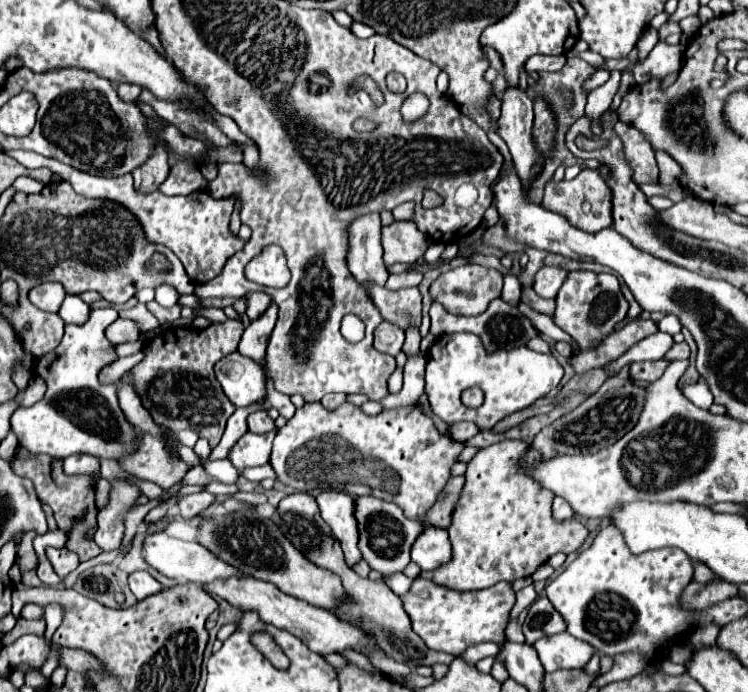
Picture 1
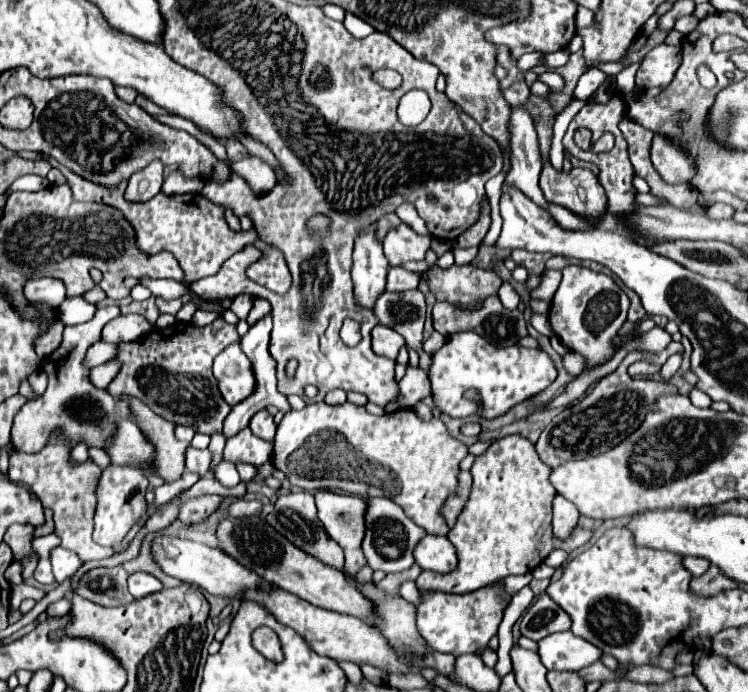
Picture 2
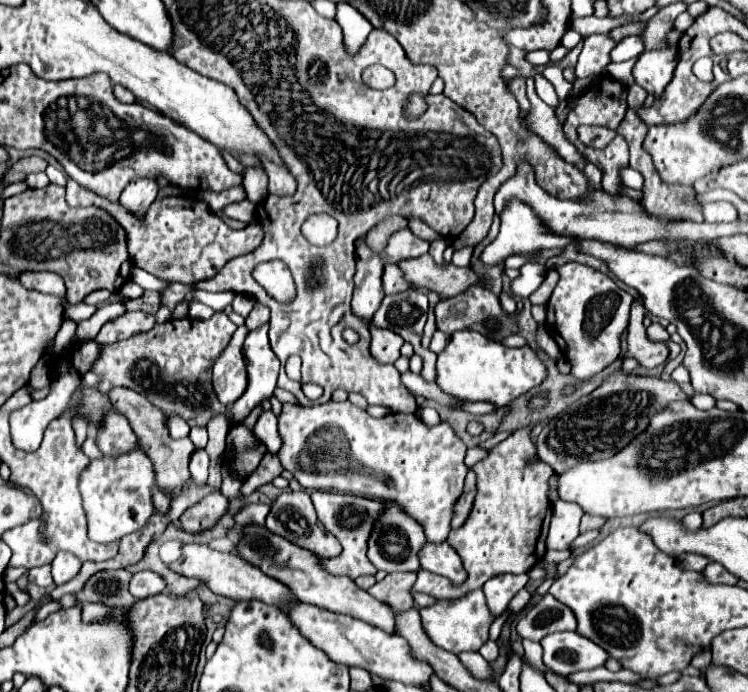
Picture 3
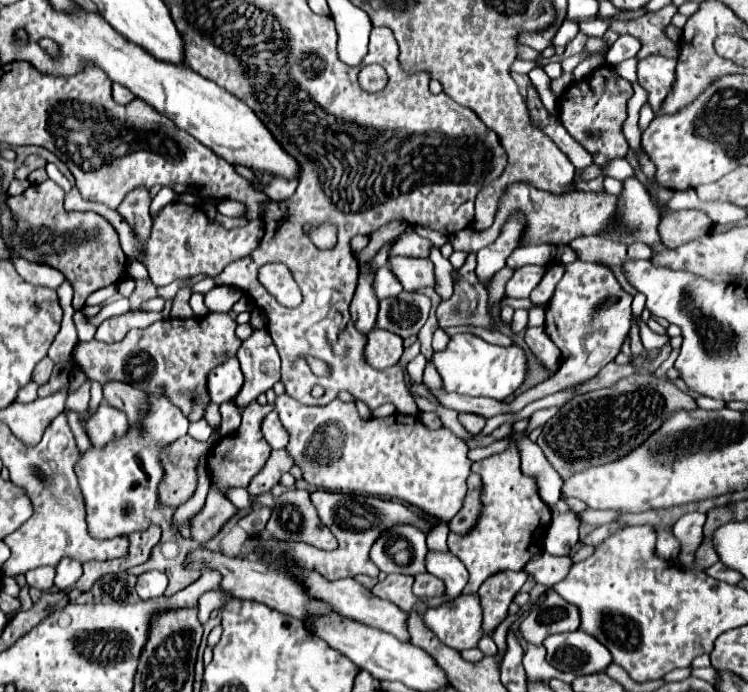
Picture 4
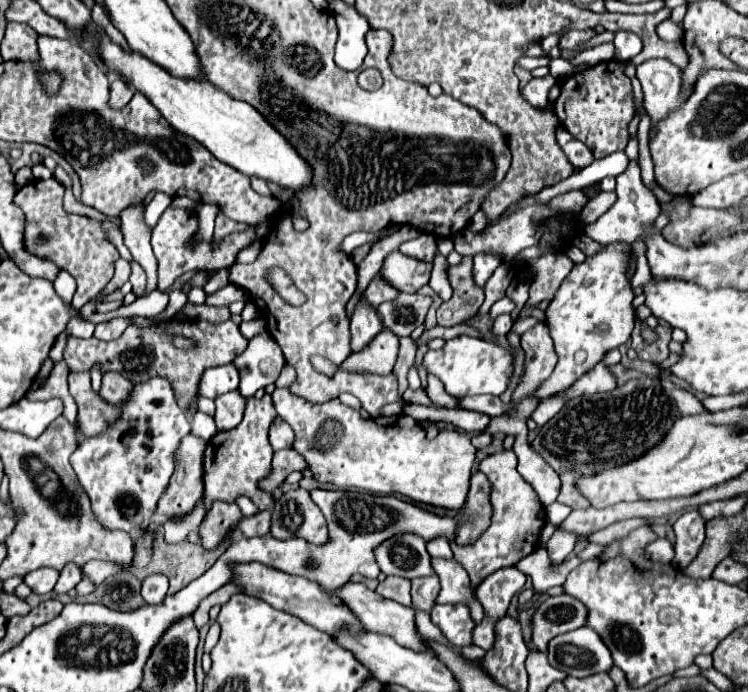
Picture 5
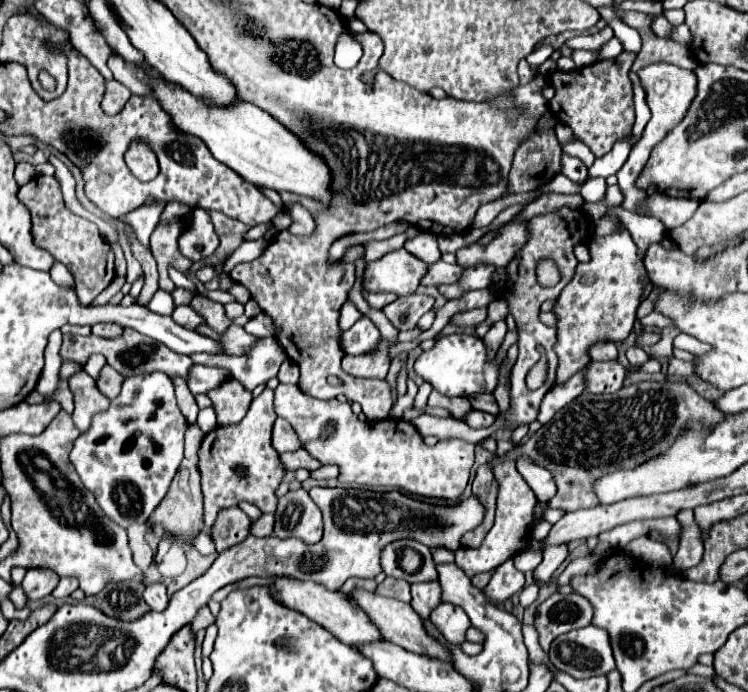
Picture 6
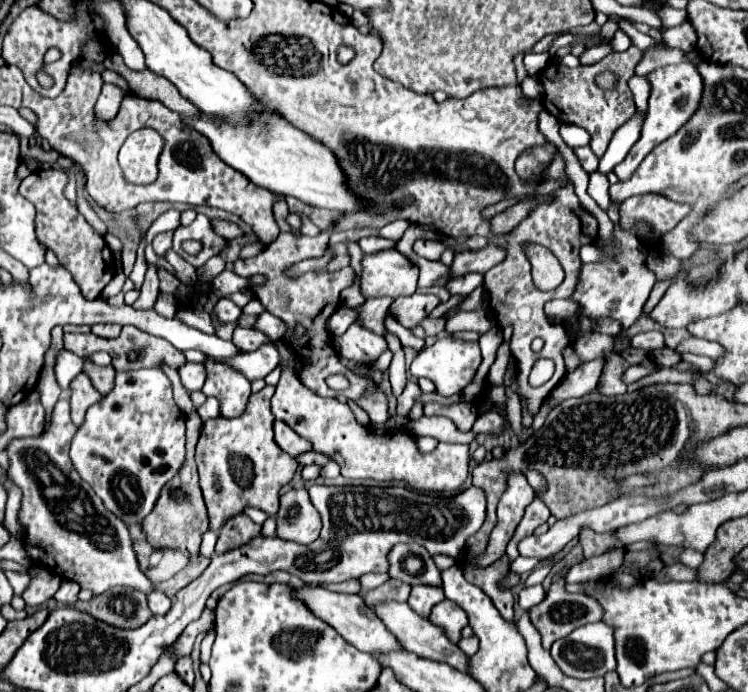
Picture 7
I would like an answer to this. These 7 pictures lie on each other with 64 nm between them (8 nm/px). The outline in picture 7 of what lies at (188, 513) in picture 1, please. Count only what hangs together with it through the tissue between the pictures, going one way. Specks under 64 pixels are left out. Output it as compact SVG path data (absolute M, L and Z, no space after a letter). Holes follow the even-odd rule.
M246 514L234 516L220 530L220 536L216 542L216 554L226 554L230 550L236 550L242 544L248 544L256 536L262 536L262 528L258 524L254 524Z

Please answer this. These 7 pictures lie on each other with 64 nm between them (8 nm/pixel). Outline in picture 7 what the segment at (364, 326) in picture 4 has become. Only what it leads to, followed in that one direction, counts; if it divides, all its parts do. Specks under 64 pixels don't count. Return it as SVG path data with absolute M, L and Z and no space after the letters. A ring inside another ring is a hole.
M352 324L342 336L334 338L334 348L340 358L346 358L360 366L368 366L388 348L388 344L382 336L360 328L360 324Z

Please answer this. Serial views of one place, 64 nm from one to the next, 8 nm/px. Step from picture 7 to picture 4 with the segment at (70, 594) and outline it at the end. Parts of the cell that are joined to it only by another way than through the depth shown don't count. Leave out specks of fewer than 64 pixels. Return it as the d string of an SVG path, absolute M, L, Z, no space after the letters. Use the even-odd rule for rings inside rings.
M72 558L60 560L60 564L56 566L54 586L56 586L58 590L66 590L66 588L74 586L80 576L82 576L82 564L80 564L80 562L76 562L76 560L72 560Z

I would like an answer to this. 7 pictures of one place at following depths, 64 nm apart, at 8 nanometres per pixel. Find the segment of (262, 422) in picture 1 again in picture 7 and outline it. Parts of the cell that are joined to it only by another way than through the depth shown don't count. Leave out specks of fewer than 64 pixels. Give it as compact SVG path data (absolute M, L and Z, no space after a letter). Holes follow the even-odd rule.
M276 420L274 422L274 440L276 444L288 452L290 456L300 456L304 452L312 450L312 444L300 436L296 436L296 432L292 432L292 428L288 428L284 422Z

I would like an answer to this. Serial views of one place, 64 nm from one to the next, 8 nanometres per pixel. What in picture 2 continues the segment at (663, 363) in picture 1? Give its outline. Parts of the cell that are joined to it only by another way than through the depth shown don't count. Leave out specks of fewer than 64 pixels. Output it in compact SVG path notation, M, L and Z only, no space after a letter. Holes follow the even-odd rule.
M634 362L632 366L628 366L628 374L630 376L652 376L654 372L658 372L660 368L648 364L648 362Z

